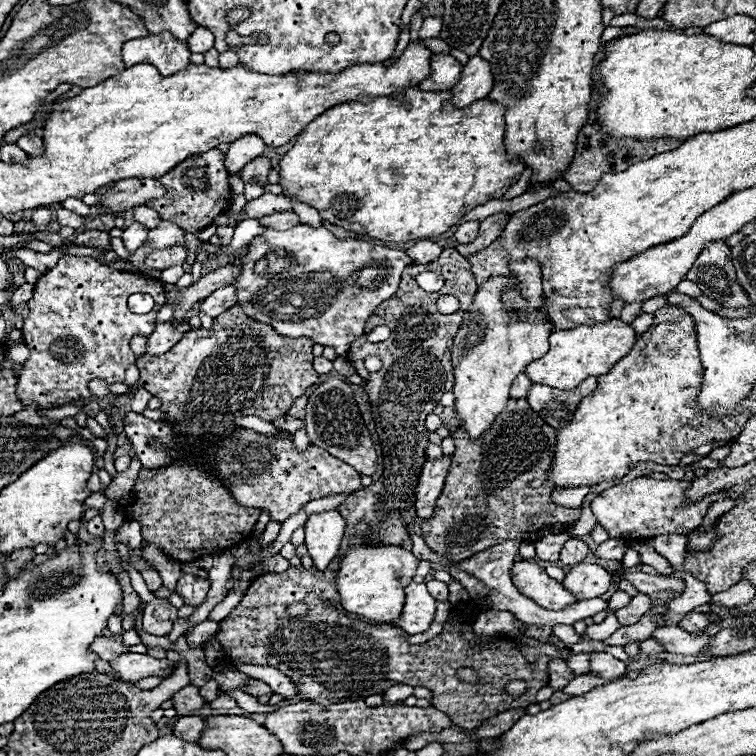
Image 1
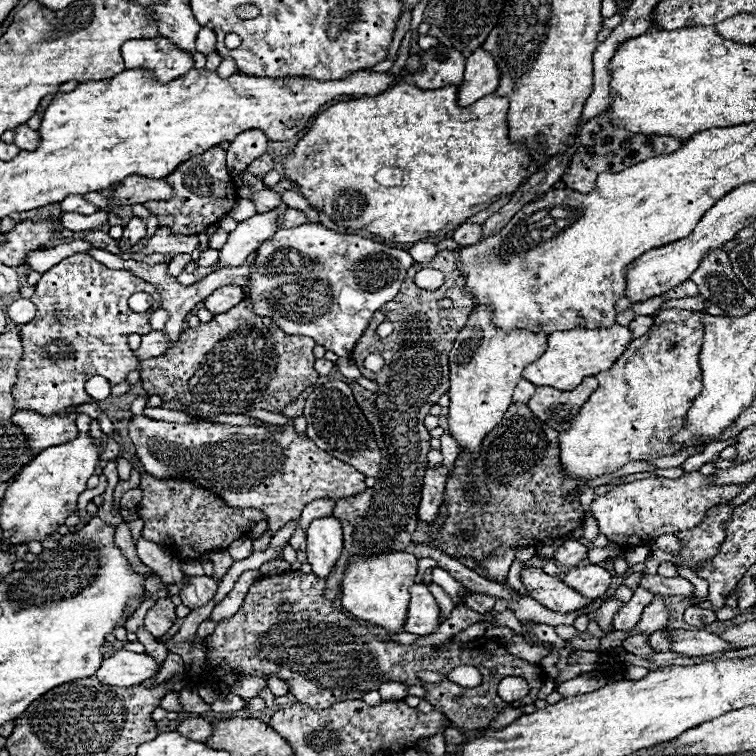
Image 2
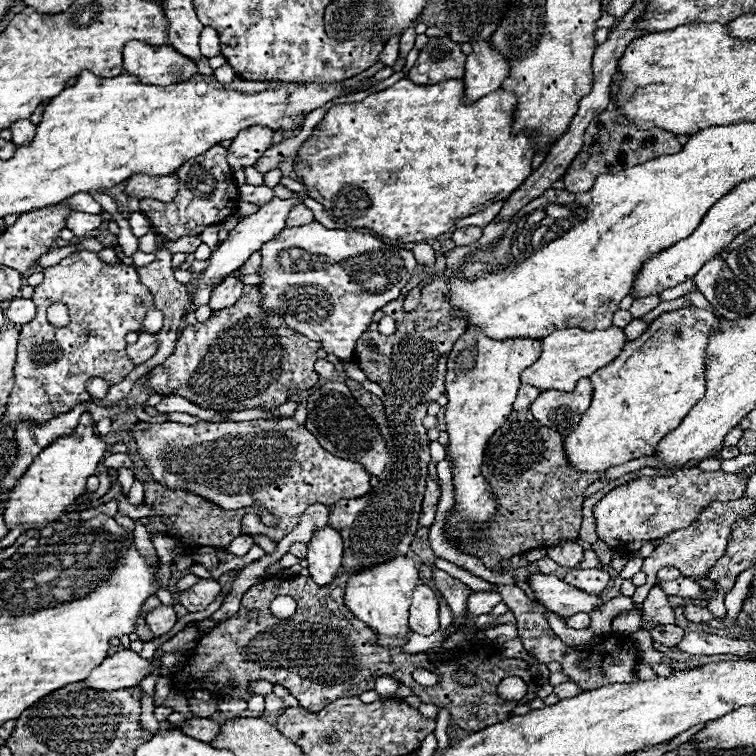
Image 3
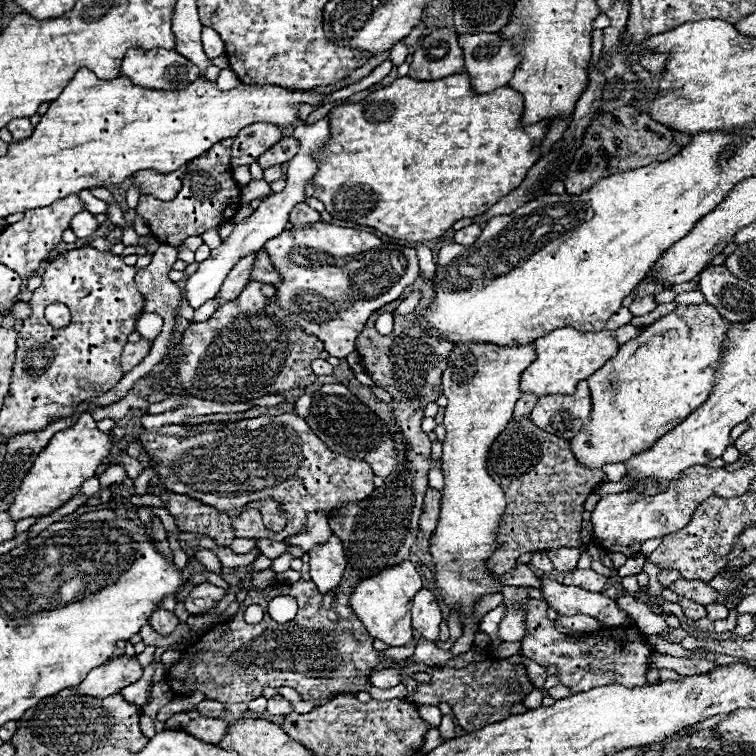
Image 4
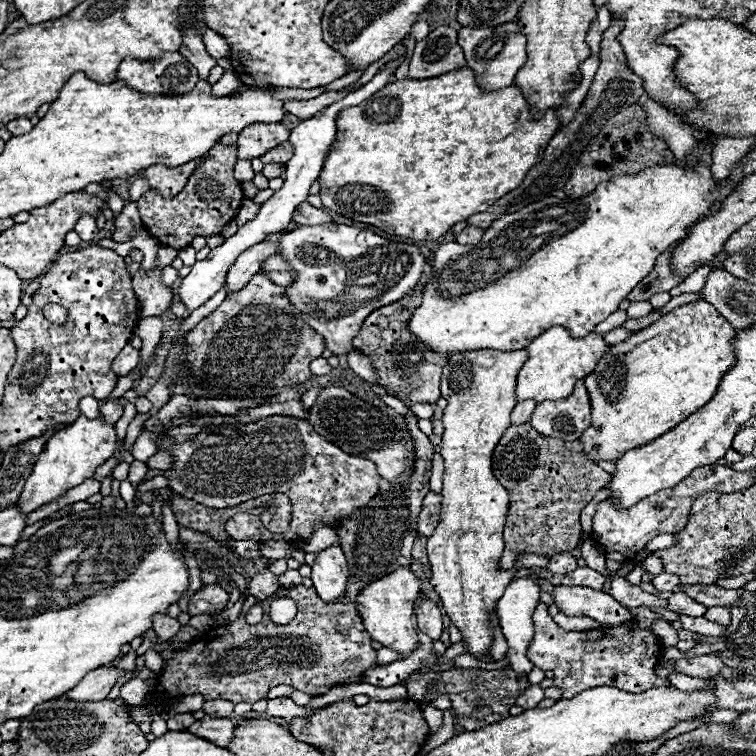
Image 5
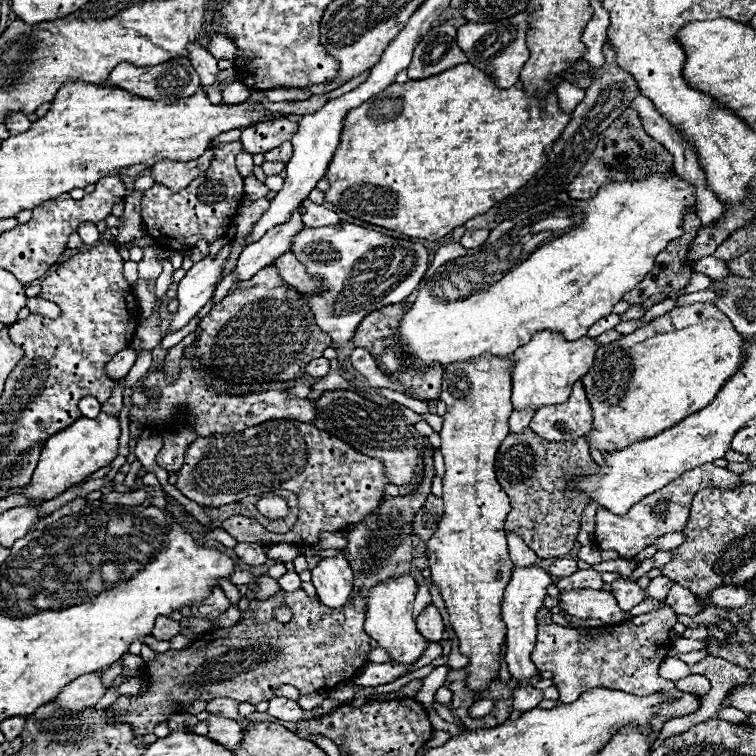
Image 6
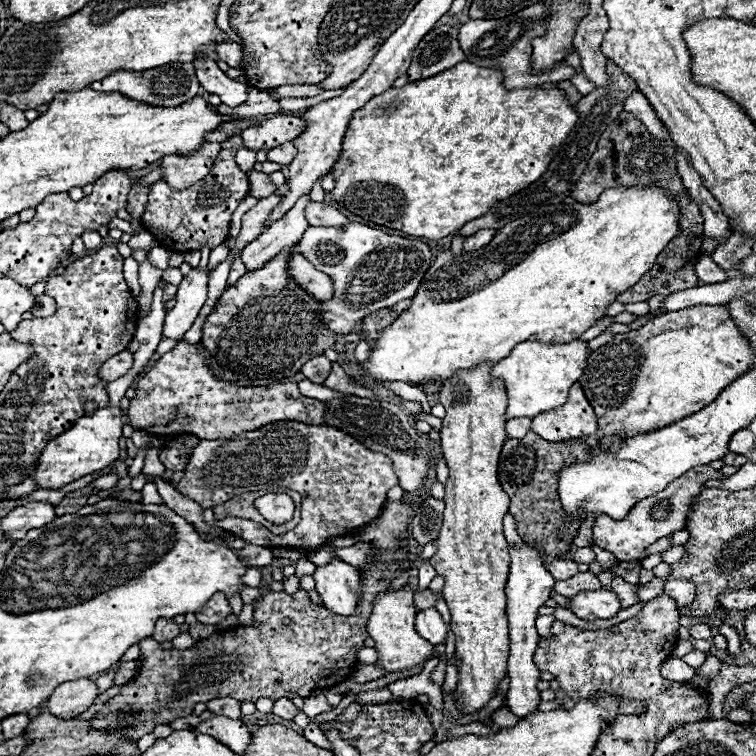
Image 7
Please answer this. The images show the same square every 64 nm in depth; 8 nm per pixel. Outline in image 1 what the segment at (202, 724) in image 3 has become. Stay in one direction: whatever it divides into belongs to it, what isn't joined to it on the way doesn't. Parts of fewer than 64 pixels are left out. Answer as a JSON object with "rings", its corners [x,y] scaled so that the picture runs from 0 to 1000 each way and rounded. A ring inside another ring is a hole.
{"rings":[[[241,947],[241,950],[235,950],[235,955],[230,958],[228,971],[238,974],[241,979],[259,981],[259,979],[265,976],[267,966],[270,966],[270,950],[265,950],[265,947]]]}

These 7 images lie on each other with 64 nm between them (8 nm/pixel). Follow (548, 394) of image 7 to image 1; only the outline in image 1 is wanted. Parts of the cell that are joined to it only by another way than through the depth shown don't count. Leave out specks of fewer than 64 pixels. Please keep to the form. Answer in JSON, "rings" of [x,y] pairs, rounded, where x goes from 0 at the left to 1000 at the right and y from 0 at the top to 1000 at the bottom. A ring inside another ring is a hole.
{"rings":[[[810,421],[807,426],[762,431],[757,437],[733,437],[728,442],[728,463],[696,484],[696,495],[706,508],[722,508],[741,516],[754,516],[765,511],[778,497],[802,495],[817,474],[831,468],[841,452],[841,439],[831,426]]]}

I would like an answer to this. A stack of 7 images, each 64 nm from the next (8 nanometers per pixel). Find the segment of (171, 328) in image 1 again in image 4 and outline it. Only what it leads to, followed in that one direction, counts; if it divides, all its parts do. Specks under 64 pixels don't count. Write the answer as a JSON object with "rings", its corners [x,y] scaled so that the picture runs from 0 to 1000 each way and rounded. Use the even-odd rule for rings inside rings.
{"rings":[[[185,447],[180,455],[167,455],[164,466],[161,466],[161,487],[164,492],[175,489],[180,481],[185,481],[198,466],[198,452],[193,447]]]}

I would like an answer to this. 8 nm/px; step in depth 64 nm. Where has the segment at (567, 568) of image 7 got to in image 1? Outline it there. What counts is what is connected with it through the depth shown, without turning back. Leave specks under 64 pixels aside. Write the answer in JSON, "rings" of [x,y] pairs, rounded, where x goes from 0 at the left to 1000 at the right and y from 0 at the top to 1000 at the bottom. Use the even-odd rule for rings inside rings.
{"rings":[[[751,712],[751,717],[743,722],[741,743],[762,749],[762,746],[767,746],[778,735],[778,730],[780,730],[780,725],[775,722],[775,717],[770,717],[765,712]]]}

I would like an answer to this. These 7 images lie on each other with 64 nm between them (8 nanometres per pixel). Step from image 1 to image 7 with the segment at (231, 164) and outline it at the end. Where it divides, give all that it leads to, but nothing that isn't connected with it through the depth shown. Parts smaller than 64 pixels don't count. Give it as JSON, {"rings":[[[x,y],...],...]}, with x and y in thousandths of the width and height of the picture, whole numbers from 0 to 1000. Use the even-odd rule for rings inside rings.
{"rings":[[[368,151],[347,164],[320,172],[323,193],[331,198],[360,198],[360,193],[370,193],[370,188],[389,185],[394,177],[402,175],[402,159],[384,151]]]}

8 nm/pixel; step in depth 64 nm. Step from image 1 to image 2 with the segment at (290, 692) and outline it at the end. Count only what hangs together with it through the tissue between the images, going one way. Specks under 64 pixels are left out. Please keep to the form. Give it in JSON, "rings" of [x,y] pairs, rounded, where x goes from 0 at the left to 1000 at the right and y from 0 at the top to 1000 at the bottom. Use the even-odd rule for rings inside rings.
{"rings":[[[354,892],[354,894],[347,894],[347,897],[354,902],[357,913],[360,913],[365,921],[376,921],[376,918],[381,918],[381,915],[384,915],[381,902],[378,902],[378,899],[373,899],[373,897],[368,897],[365,892]]]}

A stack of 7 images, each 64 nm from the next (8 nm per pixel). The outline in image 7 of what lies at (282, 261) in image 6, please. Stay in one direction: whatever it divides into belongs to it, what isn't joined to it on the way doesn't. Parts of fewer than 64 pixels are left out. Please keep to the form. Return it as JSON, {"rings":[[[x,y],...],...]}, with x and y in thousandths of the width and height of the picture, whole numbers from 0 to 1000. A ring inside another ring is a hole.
{"rings":[[[389,336],[381,344],[381,365],[392,370],[399,384],[407,384],[421,397],[437,397],[439,394],[439,373],[429,360],[415,357],[397,336]]]}

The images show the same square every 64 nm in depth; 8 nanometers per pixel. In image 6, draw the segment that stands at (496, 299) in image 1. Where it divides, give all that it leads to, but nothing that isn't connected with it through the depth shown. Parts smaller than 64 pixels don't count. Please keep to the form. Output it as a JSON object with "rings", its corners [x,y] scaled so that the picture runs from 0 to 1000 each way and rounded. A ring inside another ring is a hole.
{"rings":[[[640,468],[638,474],[624,474],[624,479],[601,479],[598,484],[587,487],[585,500],[585,524],[582,529],[590,532],[587,548],[587,566],[585,577],[585,601],[587,601],[587,680],[577,698],[577,706],[563,717],[566,722],[566,749],[571,757],[571,772],[579,775],[585,794],[590,799],[595,825],[606,841],[608,862],[622,870],[619,886],[619,910],[627,915],[638,915],[646,902],[651,902],[661,889],[661,854],[669,849],[669,831],[661,817],[661,796],[672,765],[677,762],[680,746],[672,738],[669,706],[664,701],[669,680],[675,675],[675,664],[669,651],[656,635],[653,608],[661,585],[672,577],[672,550],[677,548],[677,505],[675,505],[675,487],[680,476],[677,471],[651,474],[651,468]]]}

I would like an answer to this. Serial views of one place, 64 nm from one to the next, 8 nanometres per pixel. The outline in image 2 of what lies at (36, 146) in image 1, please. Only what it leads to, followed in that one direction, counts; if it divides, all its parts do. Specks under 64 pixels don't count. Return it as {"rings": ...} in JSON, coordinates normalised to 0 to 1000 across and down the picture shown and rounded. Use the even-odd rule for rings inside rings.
{"rings":[[[29,164],[29,167],[21,169],[19,190],[21,190],[26,198],[45,198],[45,196],[53,190],[53,180],[50,180],[48,172],[42,172],[42,169],[37,169],[34,164]]]}

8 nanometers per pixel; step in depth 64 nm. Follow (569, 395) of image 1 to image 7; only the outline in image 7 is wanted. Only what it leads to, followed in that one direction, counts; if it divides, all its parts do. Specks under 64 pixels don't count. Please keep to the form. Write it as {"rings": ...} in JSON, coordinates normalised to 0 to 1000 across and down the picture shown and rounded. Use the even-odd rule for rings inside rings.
{"rings":[[[765,505],[754,513],[754,524],[746,537],[730,540],[704,553],[704,571],[725,585],[743,585],[788,571],[786,542]]]}

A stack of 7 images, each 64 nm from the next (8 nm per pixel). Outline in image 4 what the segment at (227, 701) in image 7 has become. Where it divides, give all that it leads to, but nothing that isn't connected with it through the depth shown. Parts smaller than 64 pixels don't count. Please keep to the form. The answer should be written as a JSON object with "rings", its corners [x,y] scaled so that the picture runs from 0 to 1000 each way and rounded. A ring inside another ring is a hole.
{"rings":[[[270,926],[259,934],[259,939],[265,942],[265,947],[280,947],[280,950],[294,950],[296,947],[296,931],[286,929],[286,926]]]}

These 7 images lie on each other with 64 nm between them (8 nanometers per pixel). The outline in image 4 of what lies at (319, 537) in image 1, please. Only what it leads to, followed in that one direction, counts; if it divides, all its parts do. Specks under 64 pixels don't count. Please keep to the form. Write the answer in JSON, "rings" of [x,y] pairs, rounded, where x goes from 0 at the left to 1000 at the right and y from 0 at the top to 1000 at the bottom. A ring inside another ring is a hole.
{"rings":[[[439,706],[431,717],[415,722],[407,733],[410,733],[407,746],[410,746],[413,770],[421,775],[426,786],[442,780],[450,772],[450,765],[458,749],[450,712]]]}

